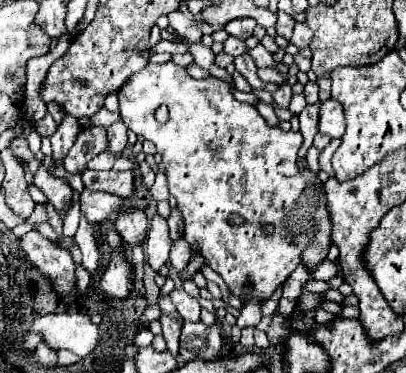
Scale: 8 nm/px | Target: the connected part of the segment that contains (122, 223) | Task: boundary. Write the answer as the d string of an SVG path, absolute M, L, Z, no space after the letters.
M123 208L115 218L115 230L129 246L141 244L147 234L147 228L149 228L149 222L141 208Z

